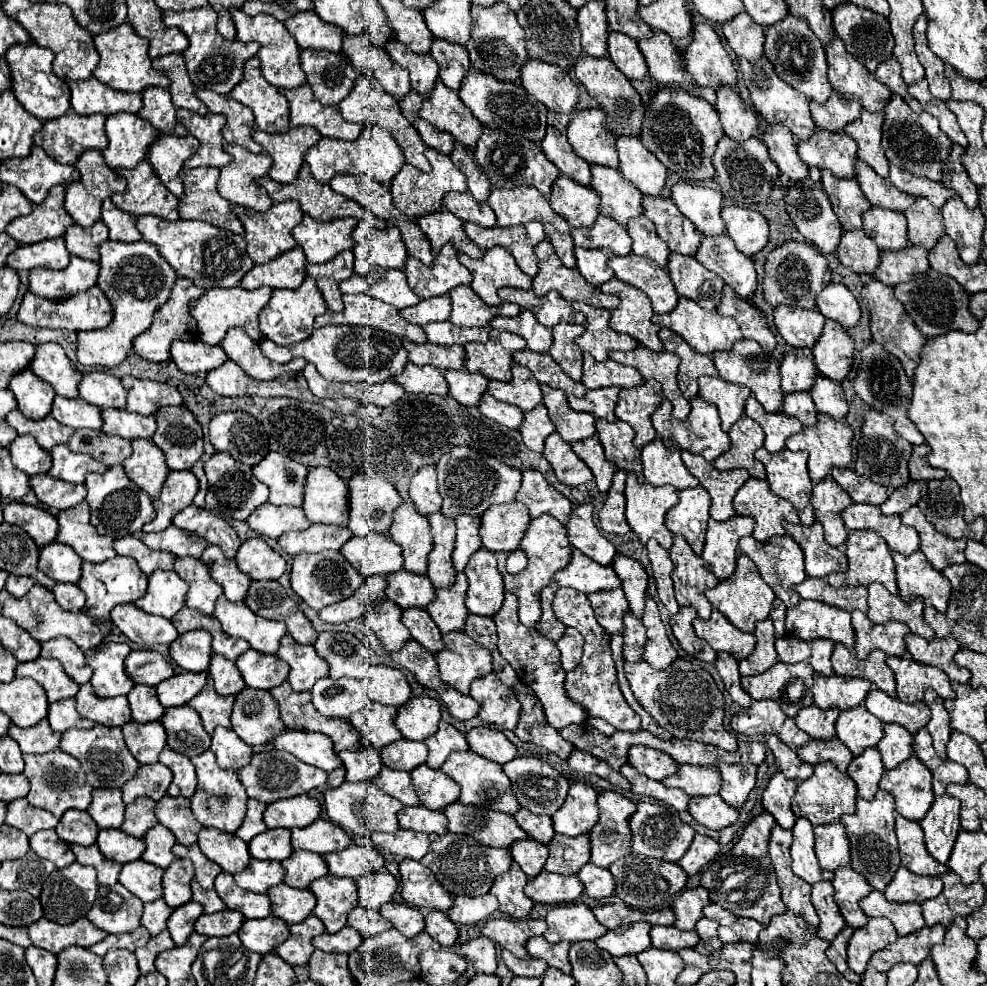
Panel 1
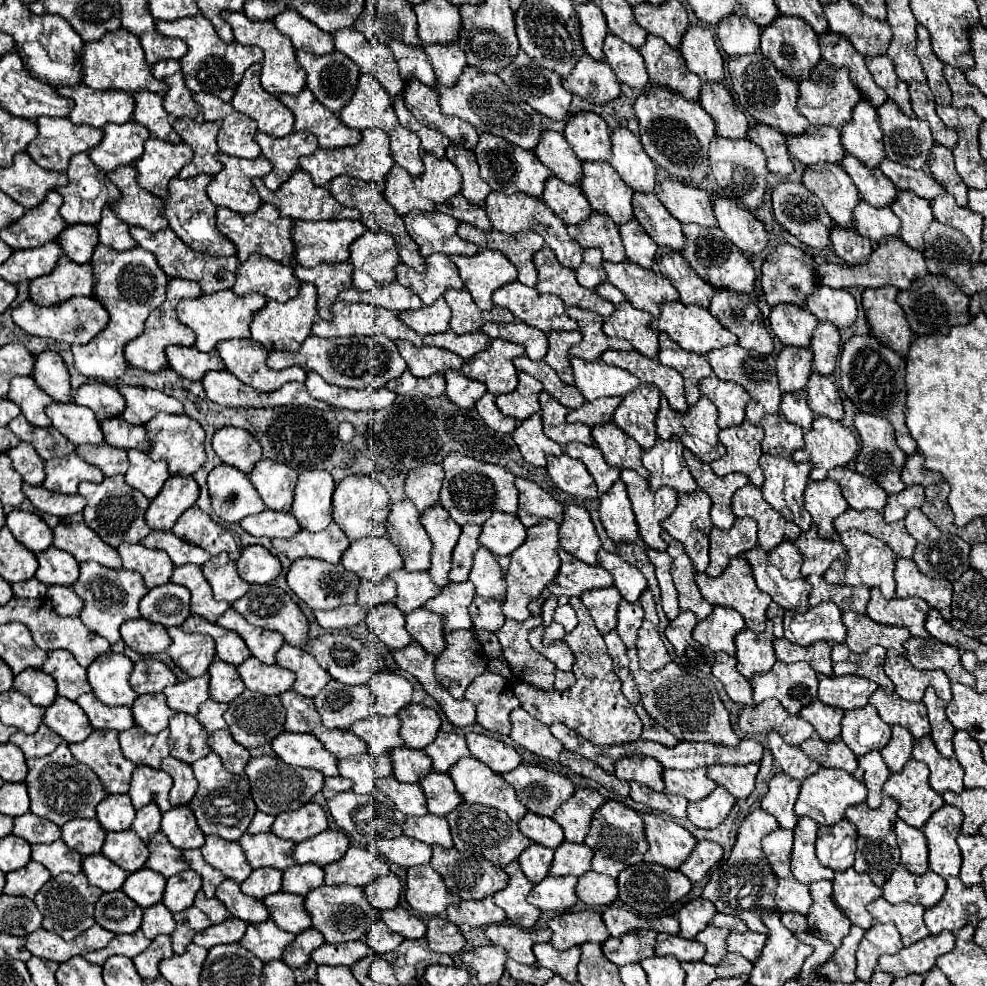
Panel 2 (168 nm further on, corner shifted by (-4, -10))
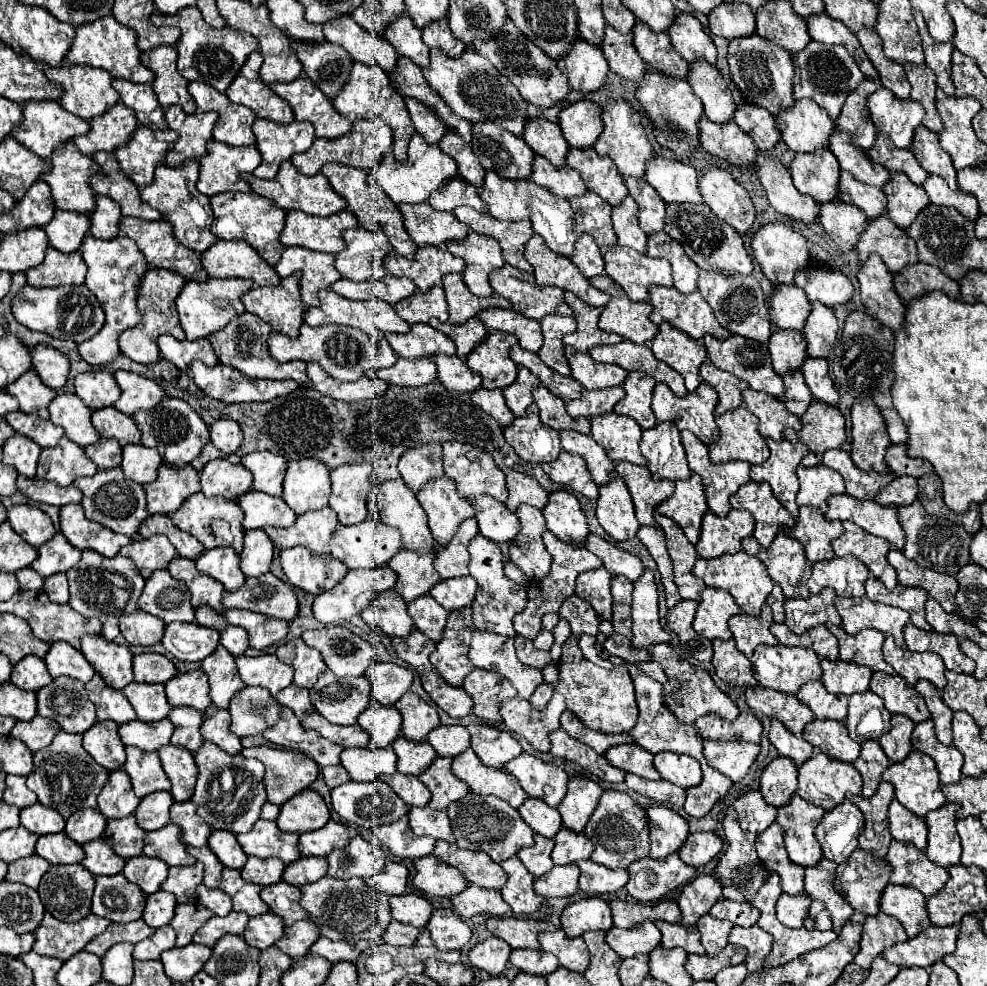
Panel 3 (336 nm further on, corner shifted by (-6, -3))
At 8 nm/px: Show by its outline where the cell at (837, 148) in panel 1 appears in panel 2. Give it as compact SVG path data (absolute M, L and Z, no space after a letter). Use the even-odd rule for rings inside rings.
M809 125L805 133L787 139L789 153L803 165L815 163L835 163L843 161L843 143L839 139L839 131L835 127L813 127Z

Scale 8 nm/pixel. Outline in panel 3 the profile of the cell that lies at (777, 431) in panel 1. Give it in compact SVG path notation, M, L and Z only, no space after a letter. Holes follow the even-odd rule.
M745 388L743 404L759 418L759 432L763 438L783 440L783 428L793 428L797 432L801 430L801 420L785 408L781 398Z

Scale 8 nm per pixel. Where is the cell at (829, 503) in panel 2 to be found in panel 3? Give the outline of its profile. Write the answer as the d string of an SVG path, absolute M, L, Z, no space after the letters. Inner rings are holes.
M825 464L805 468L797 468L797 478L799 478L799 492L797 492L797 504L799 506L809 506L809 508L819 508L821 512L827 510L827 498L845 492L843 488L843 478L827 468Z

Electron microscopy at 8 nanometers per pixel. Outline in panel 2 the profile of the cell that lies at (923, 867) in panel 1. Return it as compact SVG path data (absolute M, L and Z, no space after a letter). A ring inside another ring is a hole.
M897 819L895 835L901 849L903 867L907 867L907 871L915 875L925 875L929 871L929 859L927 859L929 849L927 849L927 839L923 837L923 831Z

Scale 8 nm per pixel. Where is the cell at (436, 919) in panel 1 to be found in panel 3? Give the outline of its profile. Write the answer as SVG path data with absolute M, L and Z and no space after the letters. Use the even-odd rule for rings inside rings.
M437 908L427 930L437 950L461 950L471 940L471 928L451 908Z

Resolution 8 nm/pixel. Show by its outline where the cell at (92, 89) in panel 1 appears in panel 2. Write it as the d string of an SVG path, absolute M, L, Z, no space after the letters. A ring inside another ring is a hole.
M81 85L81 87L59 87L57 89L59 95L63 97L71 97L75 101L75 107L73 111L69 113L69 119L75 123L75 125L91 125L91 127L103 127L107 123L127 123L133 119L133 111L135 111L135 103L133 103L133 97L125 91L99 91L99 89L91 89L87 85Z

